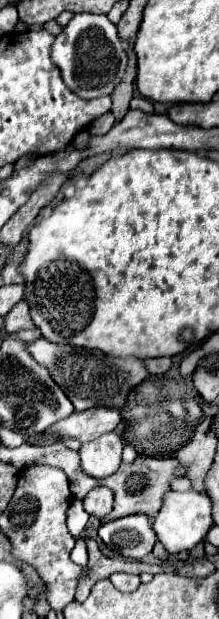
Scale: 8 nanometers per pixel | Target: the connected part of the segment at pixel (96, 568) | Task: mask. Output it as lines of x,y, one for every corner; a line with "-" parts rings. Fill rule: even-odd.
87,540
87,550
89,550
89,564
87,564
87,574
81,578
75,600
83,602
89,596
91,584
95,584
101,578
109,578
113,572
133,572
140,575
141,573
150,573
152,575
163,573
163,562
150,564
142,561
133,562
125,558
107,558
101,554
99,546
95,540

